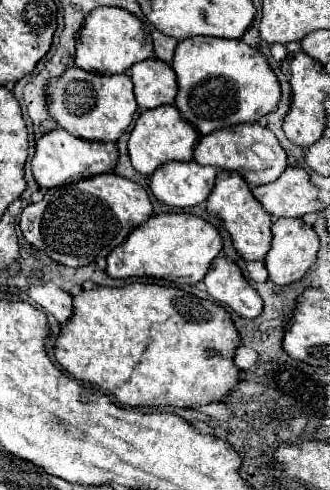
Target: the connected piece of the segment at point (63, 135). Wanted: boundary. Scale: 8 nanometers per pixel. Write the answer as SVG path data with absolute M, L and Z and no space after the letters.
M59 128L59 130L47 132L43 138L37 140L31 168L33 168L35 182L41 188L55 188L55 186L79 182L79 180L95 176L95 174L113 172L117 158L119 158L119 154L117 154L115 142L89 142L83 138L75 138L69 132Z

